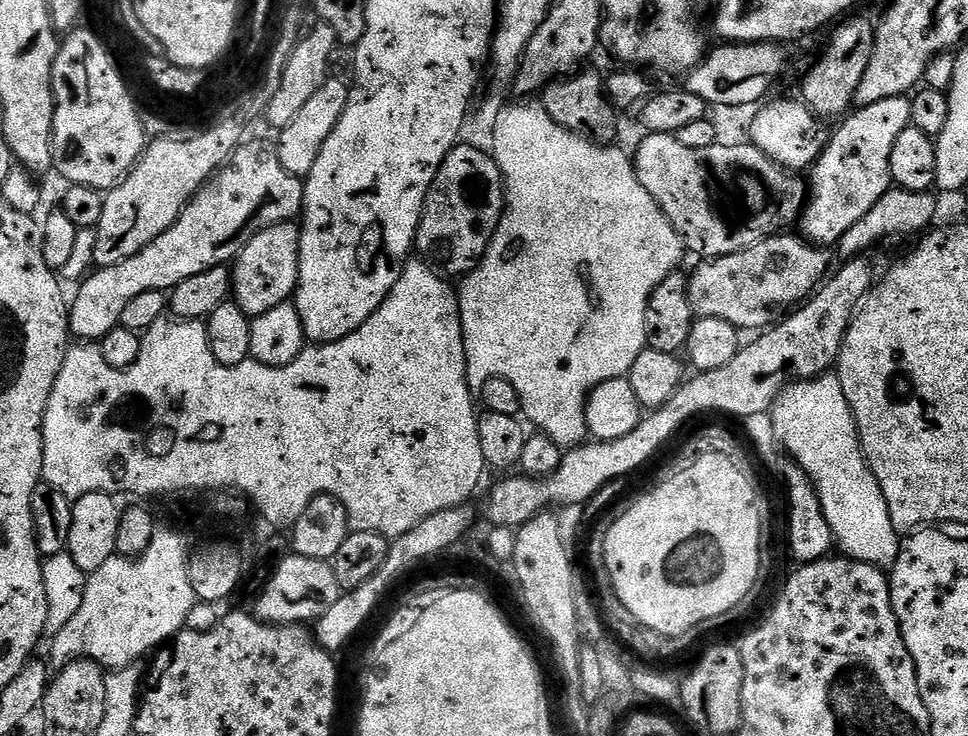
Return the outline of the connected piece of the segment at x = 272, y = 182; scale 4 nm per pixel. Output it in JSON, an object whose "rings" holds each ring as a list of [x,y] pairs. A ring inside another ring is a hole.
{"rings":[[[245,139],[232,153],[232,159],[181,210],[180,216],[174,222],[174,226],[170,226],[170,230],[154,238],[150,246],[138,250],[134,258],[126,258],[126,262],[118,262],[118,266],[96,268],[79,281],[80,289],[77,290],[76,297],[71,297],[68,309],[71,335],[80,342],[99,342],[106,334],[110,334],[110,330],[120,327],[122,310],[138,294],[146,294],[146,290],[167,293],[182,282],[186,282],[186,278],[194,278],[194,274],[231,265],[244,249],[244,245],[250,242],[250,238],[275,224],[295,221],[303,210],[304,180],[290,174],[290,170],[286,170],[286,166],[278,162],[275,143],[271,139],[269,141]]]}

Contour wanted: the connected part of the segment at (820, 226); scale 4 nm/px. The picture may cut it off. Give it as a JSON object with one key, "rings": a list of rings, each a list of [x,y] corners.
{"rings":[[[908,96],[882,98],[882,102],[857,107],[839,121],[840,129],[829,135],[824,153],[810,169],[812,184],[810,180],[810,191],[798,221],[805,241],[817,246],[839,245],[842,234],[846,234],[854,222],[866,218],[874,202],[893,187],[890,150],[894,150],[898,134],[911,125],[911,105]]]}

